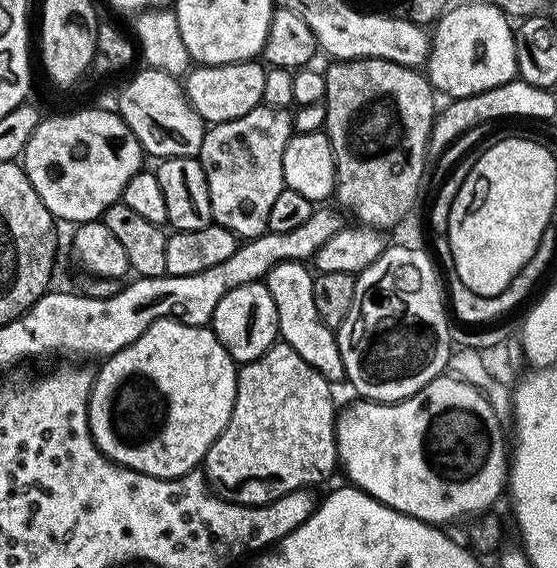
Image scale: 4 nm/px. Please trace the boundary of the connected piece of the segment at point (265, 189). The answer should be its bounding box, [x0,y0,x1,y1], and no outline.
[197,104,291,240]

